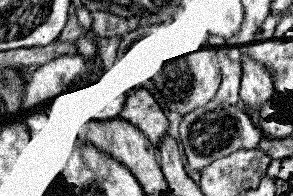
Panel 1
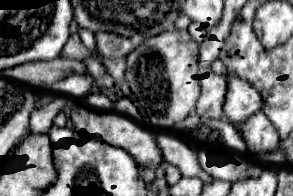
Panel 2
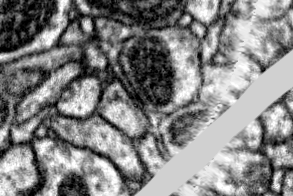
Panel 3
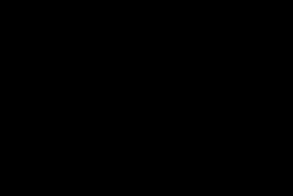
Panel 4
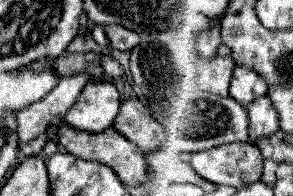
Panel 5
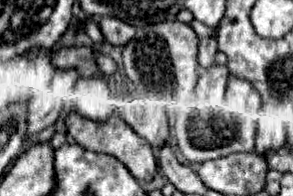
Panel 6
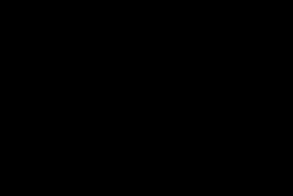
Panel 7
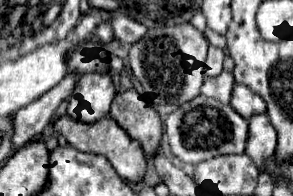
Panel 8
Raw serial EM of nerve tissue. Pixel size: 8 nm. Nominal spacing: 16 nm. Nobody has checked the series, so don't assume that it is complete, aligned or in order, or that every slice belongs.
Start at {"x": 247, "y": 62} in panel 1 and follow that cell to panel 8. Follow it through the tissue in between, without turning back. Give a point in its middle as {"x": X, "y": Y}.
{"x": 245, "y": 101}

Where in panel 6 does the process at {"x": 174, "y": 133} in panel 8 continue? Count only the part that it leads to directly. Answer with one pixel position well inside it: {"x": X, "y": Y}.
{"x": 211, "y": 128}

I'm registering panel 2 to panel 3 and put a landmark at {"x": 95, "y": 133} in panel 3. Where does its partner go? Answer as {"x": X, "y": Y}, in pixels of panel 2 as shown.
{"x": 113, "y": 128}

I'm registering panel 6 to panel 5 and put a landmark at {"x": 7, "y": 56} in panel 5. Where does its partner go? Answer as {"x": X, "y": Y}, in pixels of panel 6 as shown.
{"x": 0, "y": 46}

